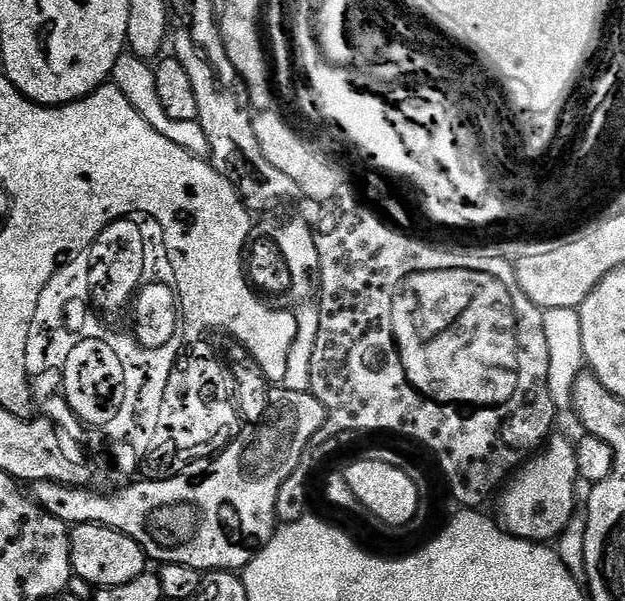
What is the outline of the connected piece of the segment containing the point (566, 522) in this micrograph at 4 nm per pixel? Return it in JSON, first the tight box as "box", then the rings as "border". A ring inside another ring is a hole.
{"box":[498,434,579,542],"border":[[[558,434],[552,435],[542,451],[528,459],[525,466],[520,467],[498,493],[498,523],[510,536],[522,540],[551,542],[554,536],[561,535],[570,526],[571,519],[575,516],[575,484],[579,483],[575,444]]]}

